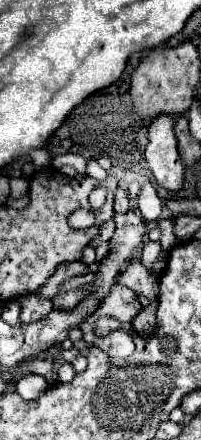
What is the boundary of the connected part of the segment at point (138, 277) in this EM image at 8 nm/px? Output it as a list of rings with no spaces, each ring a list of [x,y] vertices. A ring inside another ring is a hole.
[[[130,261],[130,267],[126,267],[126,271],[122,275],[118,275],[118,279],[114,279],[116,285],[126,285],[136,293],[146,295],[150,301],[156,301],[158,297],[158,281],[150,279],[144,275],[142,263],[140,261]]]

